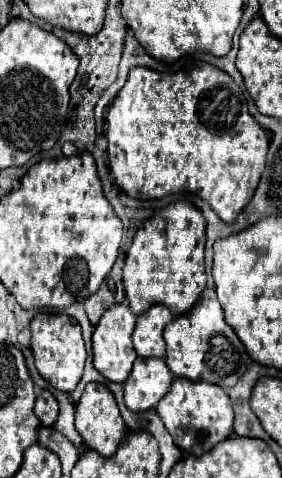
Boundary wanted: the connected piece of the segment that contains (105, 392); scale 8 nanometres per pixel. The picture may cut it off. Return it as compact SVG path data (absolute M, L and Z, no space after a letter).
M87 383L79 403L75 405L75 427L79 435L83 437L85 445L89 449L99 451L103 457L111 457L117 451L117 445L121 443L125 435L125 423L119 415L119 407L115 403L115 395L107 389L103 383Z

